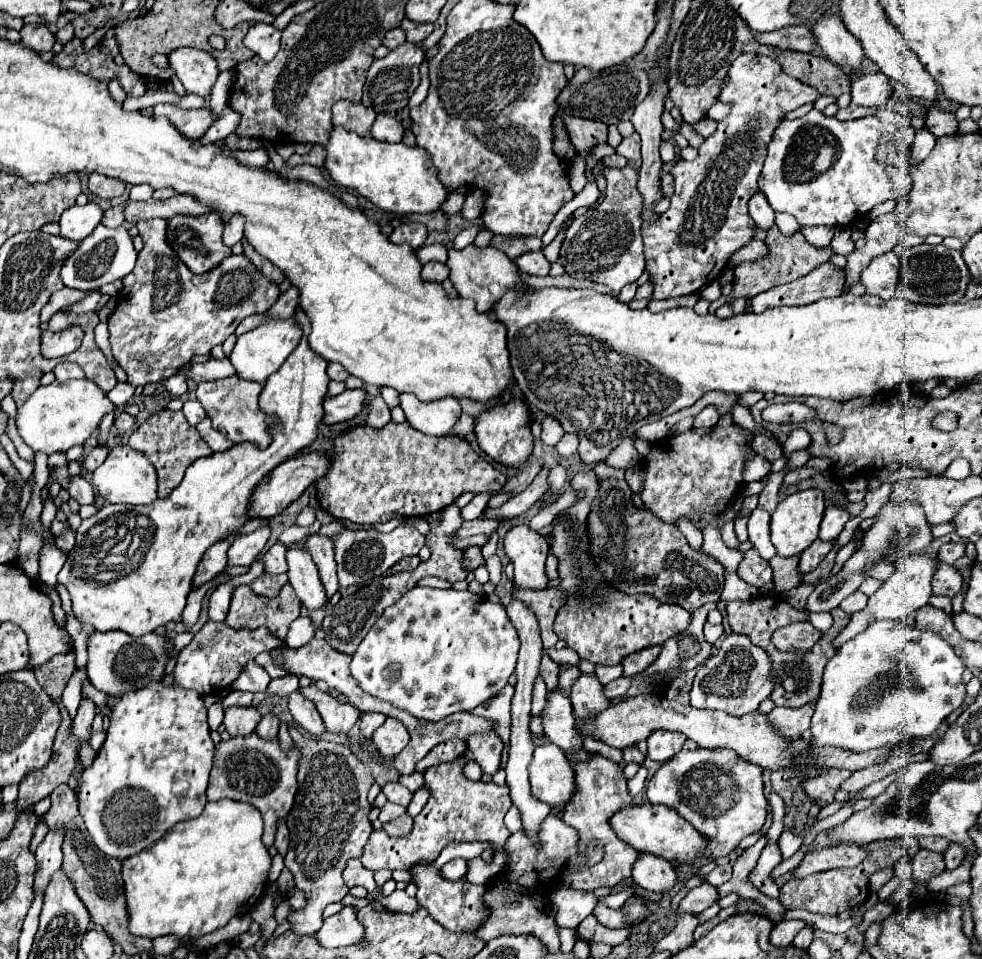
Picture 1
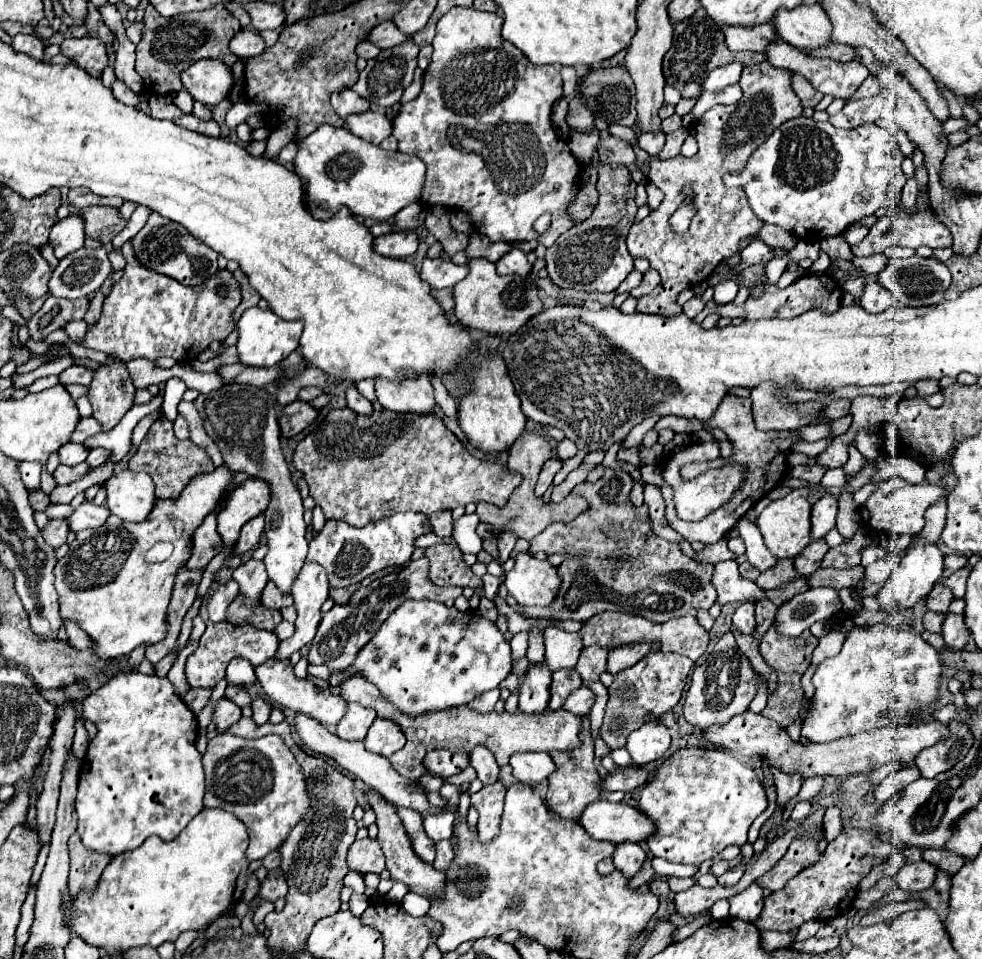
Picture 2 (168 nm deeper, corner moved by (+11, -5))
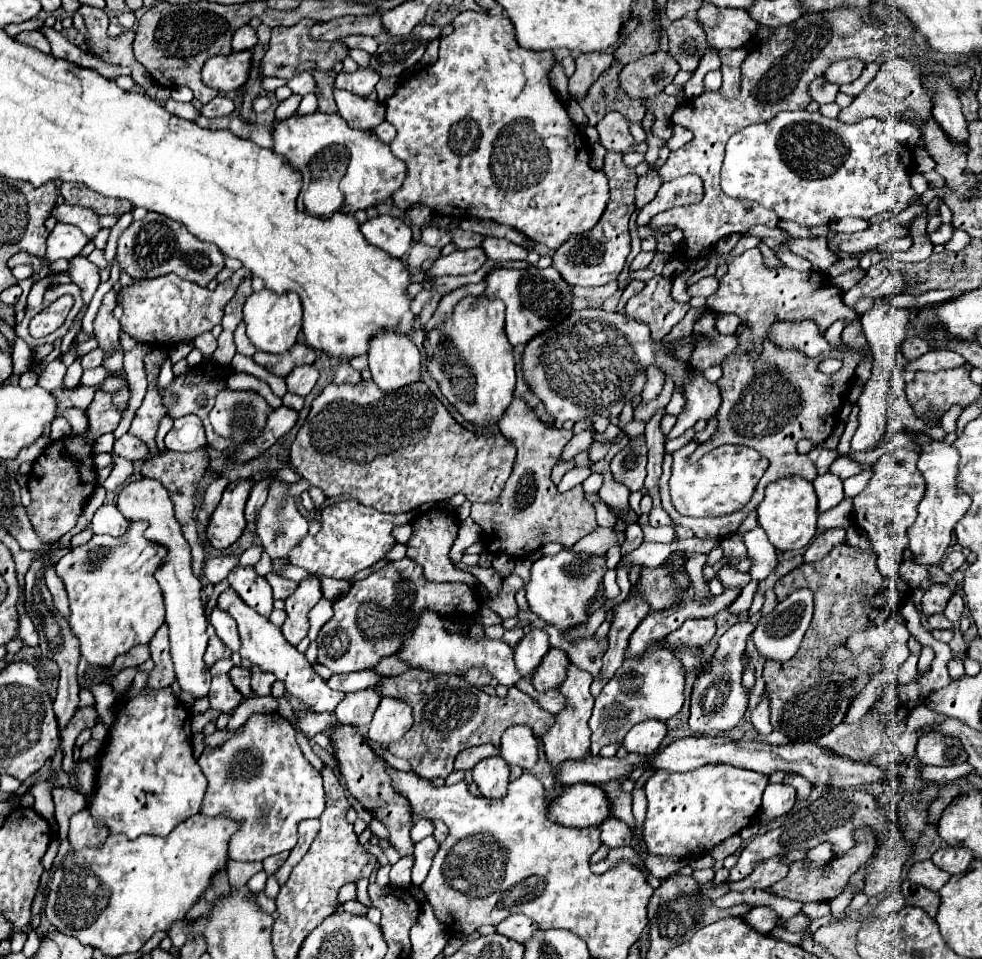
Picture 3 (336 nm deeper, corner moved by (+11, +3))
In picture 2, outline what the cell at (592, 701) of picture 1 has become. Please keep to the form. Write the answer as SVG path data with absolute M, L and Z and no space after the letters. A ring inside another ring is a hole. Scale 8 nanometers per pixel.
M559 669L553 673L553 683L549 687L551 699L549 699L549 709L557 711L565 703L567 695L575 689L581 687L581 677L577 675L575 669Z

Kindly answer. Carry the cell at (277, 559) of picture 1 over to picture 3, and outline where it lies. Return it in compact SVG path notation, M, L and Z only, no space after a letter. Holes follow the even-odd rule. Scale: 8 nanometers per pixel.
M237 565L227 575L227 581L251 609L261 613L263 617L271 615L271 611L273 611L271 587L265 581L265 577L259 577L255 573L255 567L251 567L251 565Z

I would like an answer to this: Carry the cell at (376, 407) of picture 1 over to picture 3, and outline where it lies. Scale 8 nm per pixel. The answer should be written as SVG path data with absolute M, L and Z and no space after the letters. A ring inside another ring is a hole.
M345 363L345 365L341 365L339 369L337 369L337 373L335 373L335 379L333 379L335 383L349 383L349 385L359 385L361 383L361 375L349 365L349 363Z

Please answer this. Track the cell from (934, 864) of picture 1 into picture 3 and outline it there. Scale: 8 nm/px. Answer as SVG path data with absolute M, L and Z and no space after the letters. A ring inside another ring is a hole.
M925 859L925 861L917 861L909 867L909 873L907 873L907 879L917 883L917 885L923 885L931 891L939 891L947 881L949 881L949 873L941 871L939 867L933 865L931 859Z

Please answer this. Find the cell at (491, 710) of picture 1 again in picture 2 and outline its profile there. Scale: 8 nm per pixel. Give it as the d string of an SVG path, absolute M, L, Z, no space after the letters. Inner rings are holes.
M499 689L485 691L485 693L477 695L477 699L473 699L473 703L469 703L469 707L473 707L475 711L481 711L481 713L489 713L489 711L493 711L497 699L499 699Z

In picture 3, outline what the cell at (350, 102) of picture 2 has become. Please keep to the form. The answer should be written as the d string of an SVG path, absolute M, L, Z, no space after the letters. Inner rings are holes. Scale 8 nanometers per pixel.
M369 67L365 71L355 71L355 73L339 73L335 79L335 89L345 89L349 93L367 97L375 85L379 81L379 75L375 71L369 71Z

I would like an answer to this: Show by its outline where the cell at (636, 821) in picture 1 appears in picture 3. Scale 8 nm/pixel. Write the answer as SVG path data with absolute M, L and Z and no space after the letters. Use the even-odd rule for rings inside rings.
M569 785L563 789L563 793L549 805L549 819L567 825L567 827L599 827L605 819L613 817L613 807L609 797L605 795L605 791L597 785Z

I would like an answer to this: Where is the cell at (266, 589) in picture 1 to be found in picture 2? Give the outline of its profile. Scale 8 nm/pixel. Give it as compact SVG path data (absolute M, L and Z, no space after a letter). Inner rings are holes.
M269 581L265 591L263 591L263 597L261 597L261 603L267 607L267 609L281 609L281 607L287 607L293 603L291 595L285 595L281 591L277 591L275 583Z

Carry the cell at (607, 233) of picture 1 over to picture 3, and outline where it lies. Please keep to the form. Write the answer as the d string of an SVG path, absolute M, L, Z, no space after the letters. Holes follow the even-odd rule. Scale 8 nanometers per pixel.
M609 151L605 155L603 171L609 179L611 197L609 203L593 229L585 235L575 235L561 243L561 247L553 253L553 267L561 271L561 277L569 285L605 285L619 277L625 267L627 255L631 251L631 235L629 235L629 217L635 209L635 187L637 187L637 173L623 165L623 153Z

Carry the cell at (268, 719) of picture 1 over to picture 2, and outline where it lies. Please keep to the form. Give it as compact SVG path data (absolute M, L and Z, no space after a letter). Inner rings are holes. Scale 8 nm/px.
M257 697L257 699L253 699L251 707L253 707L253 721L255 721L257 725L263 725L263 723L267 723L267 721L269 721L271 703L267 703L265 699Z

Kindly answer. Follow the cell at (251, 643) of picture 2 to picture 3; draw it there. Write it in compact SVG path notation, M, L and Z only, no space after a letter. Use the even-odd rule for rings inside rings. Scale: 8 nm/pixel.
M213 625L207 627L207 635L209 635L209 645L207 645L207 651L203 655L203 661L207 667L211 667L215 661L219 659L229 659L231 657L231 651L221 643L221 639L217 637Z

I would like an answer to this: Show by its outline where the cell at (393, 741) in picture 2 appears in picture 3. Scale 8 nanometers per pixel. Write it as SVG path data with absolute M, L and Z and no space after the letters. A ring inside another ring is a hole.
M383 697L369 725L367 737L371 741L389 745L389 743L399 741L411 729L411 725L413 725L411 707L399 699Z

